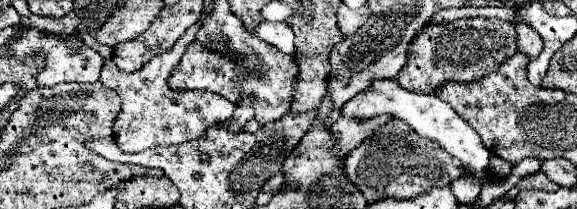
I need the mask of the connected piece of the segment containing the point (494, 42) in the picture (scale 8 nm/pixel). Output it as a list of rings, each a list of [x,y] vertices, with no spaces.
[[[460,18],[448,24],[426,22],[408,46],[408,62],[396,76],[396,82],[408,92],[426,94],[446,82],[480,80],[500,68],[516,54],[516,26],[500,18]]]

